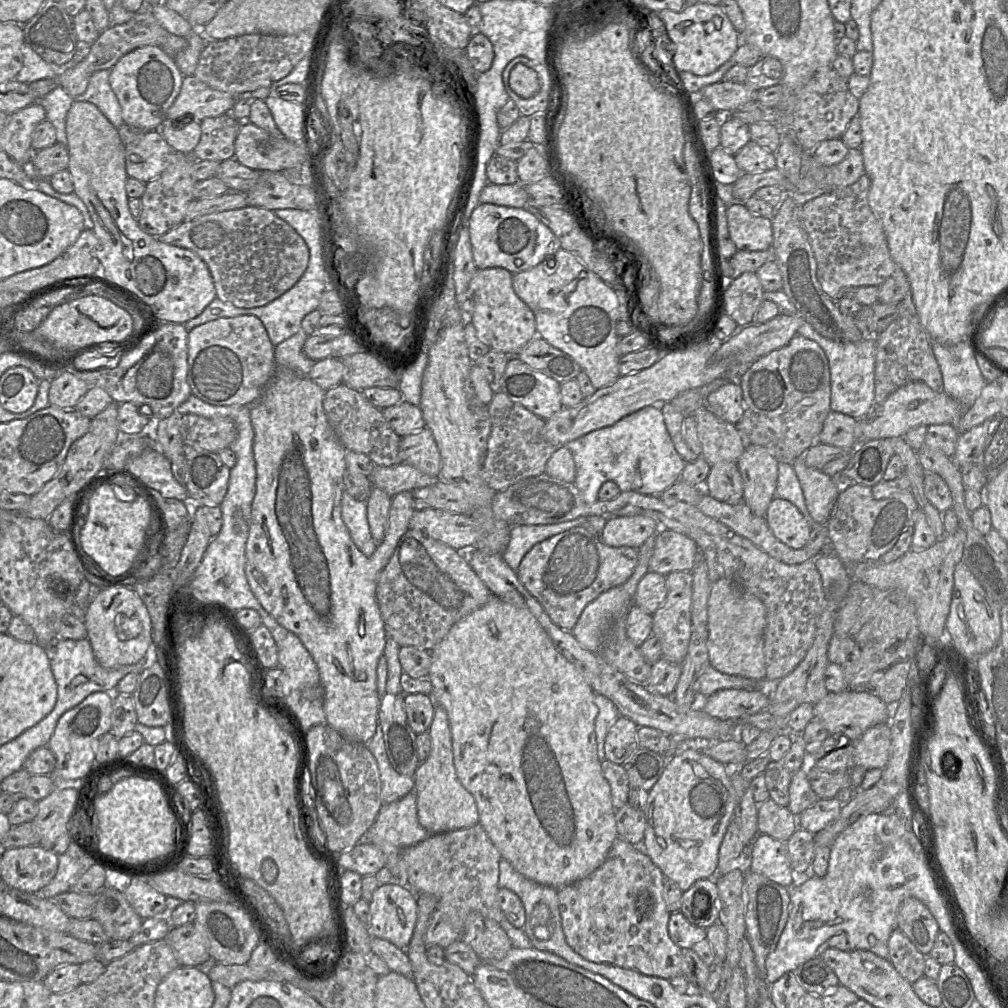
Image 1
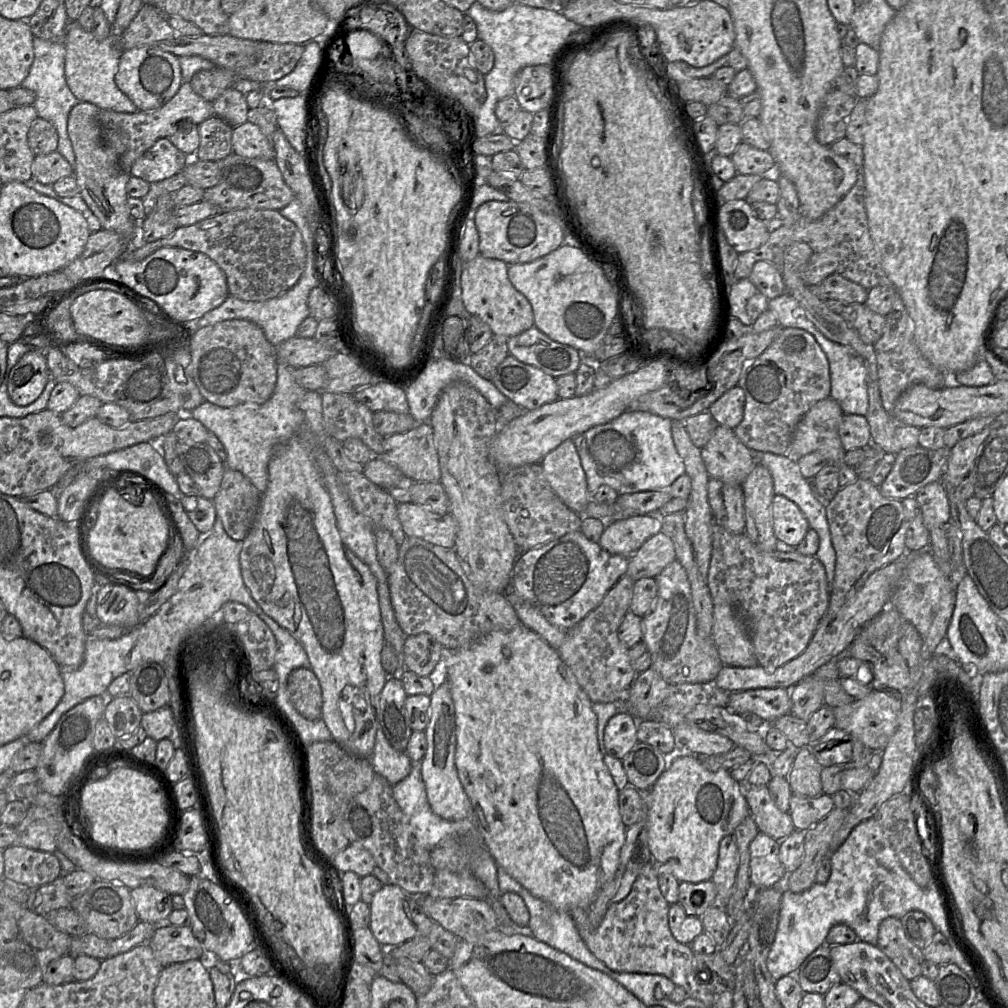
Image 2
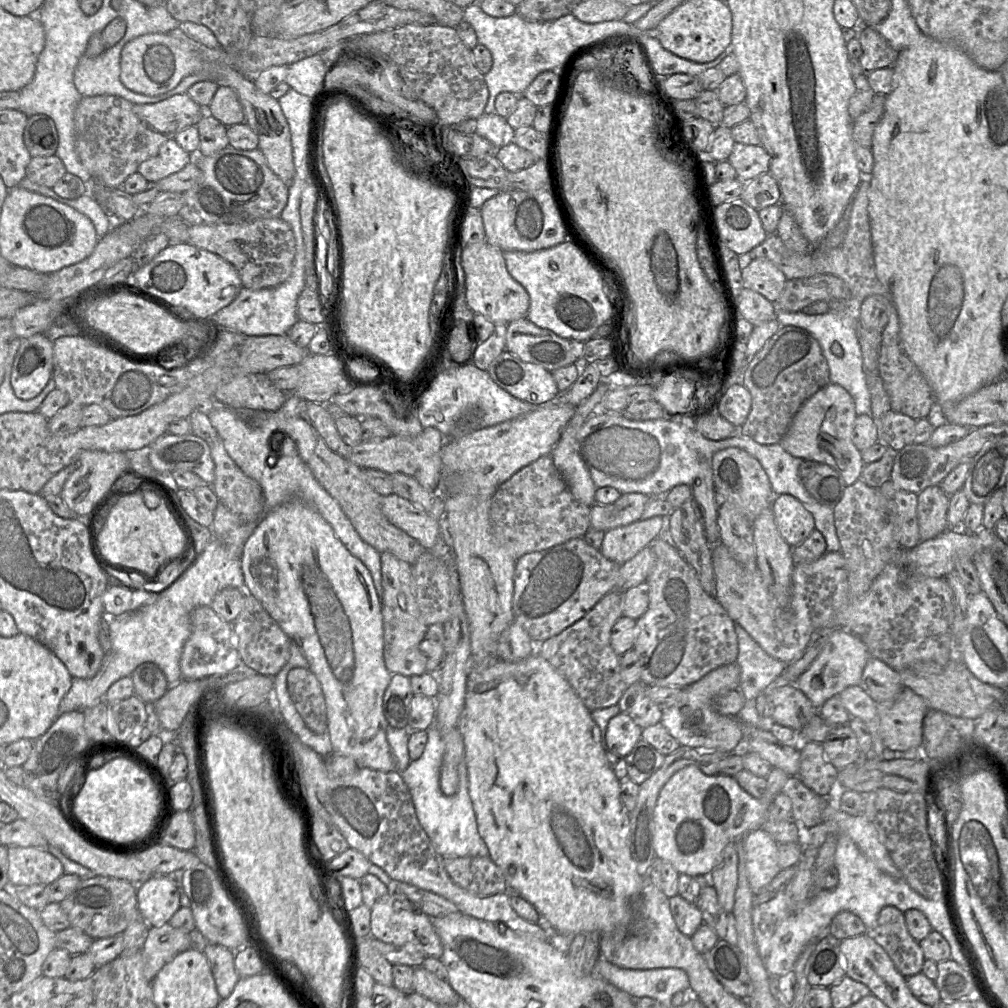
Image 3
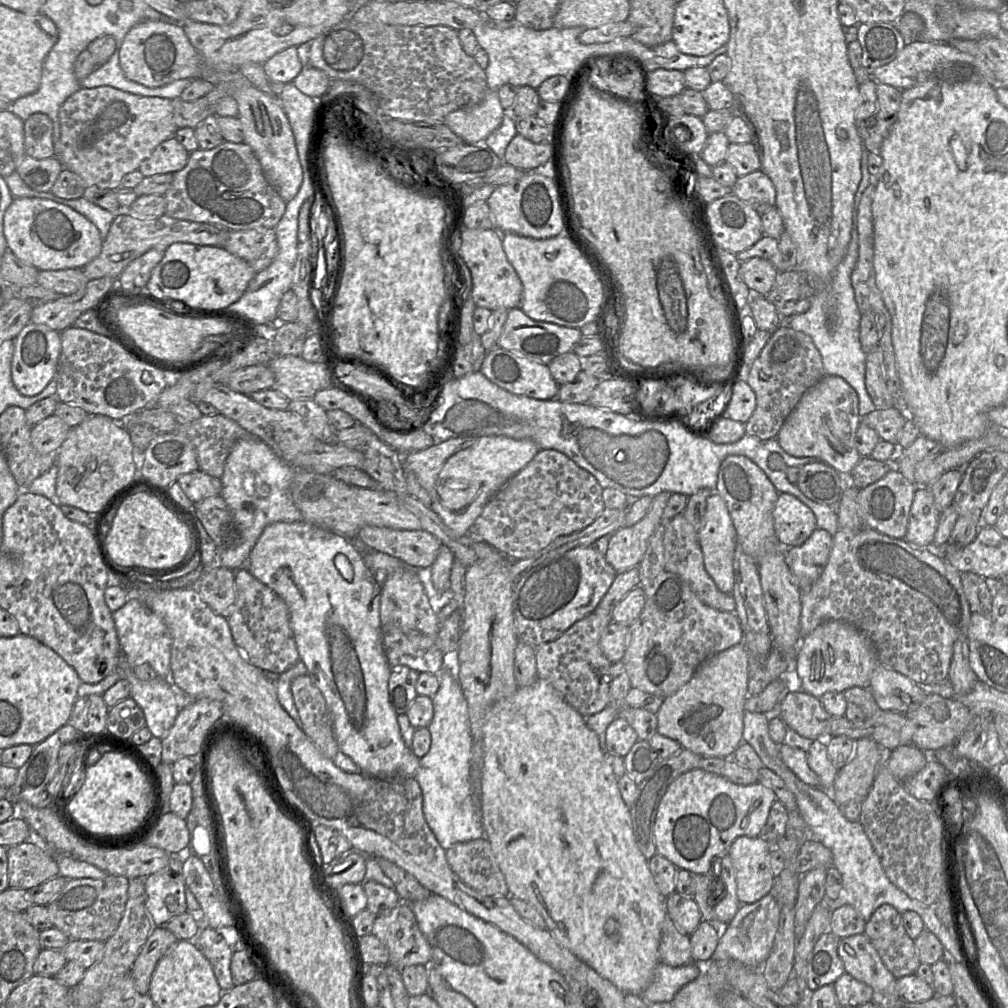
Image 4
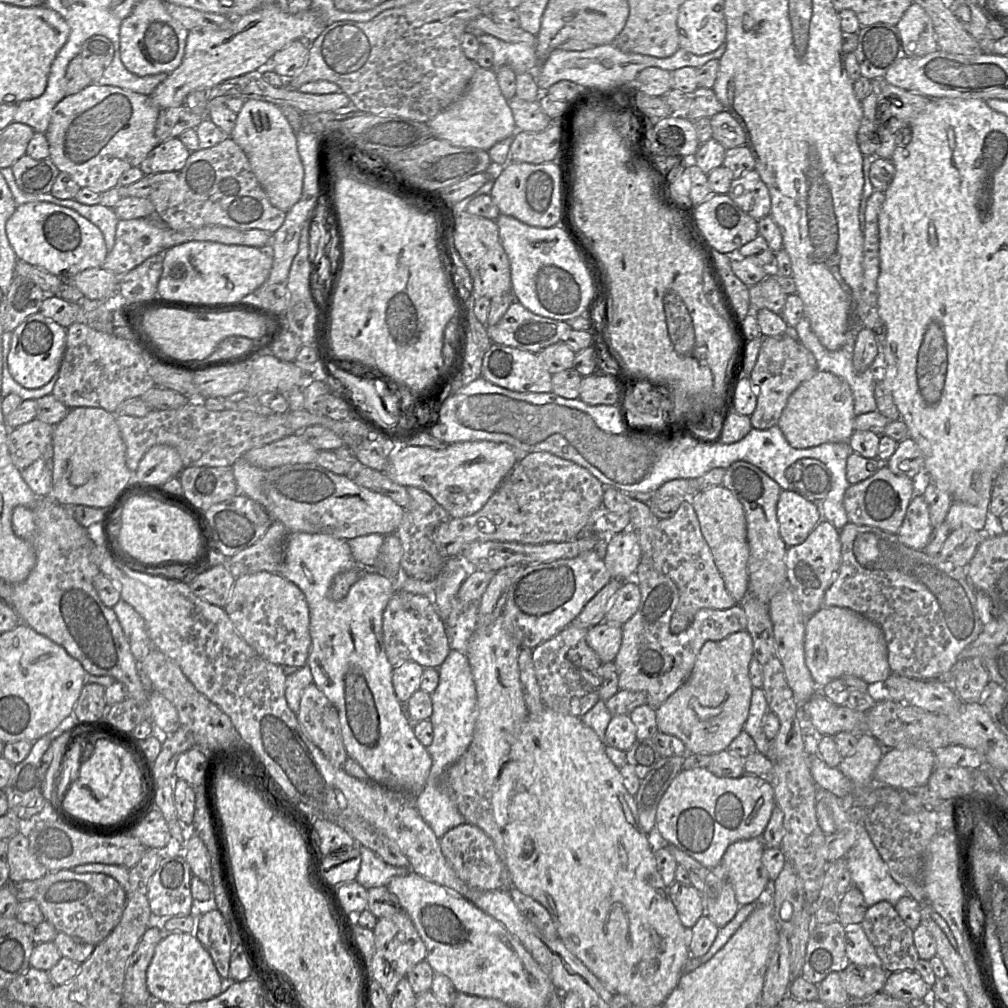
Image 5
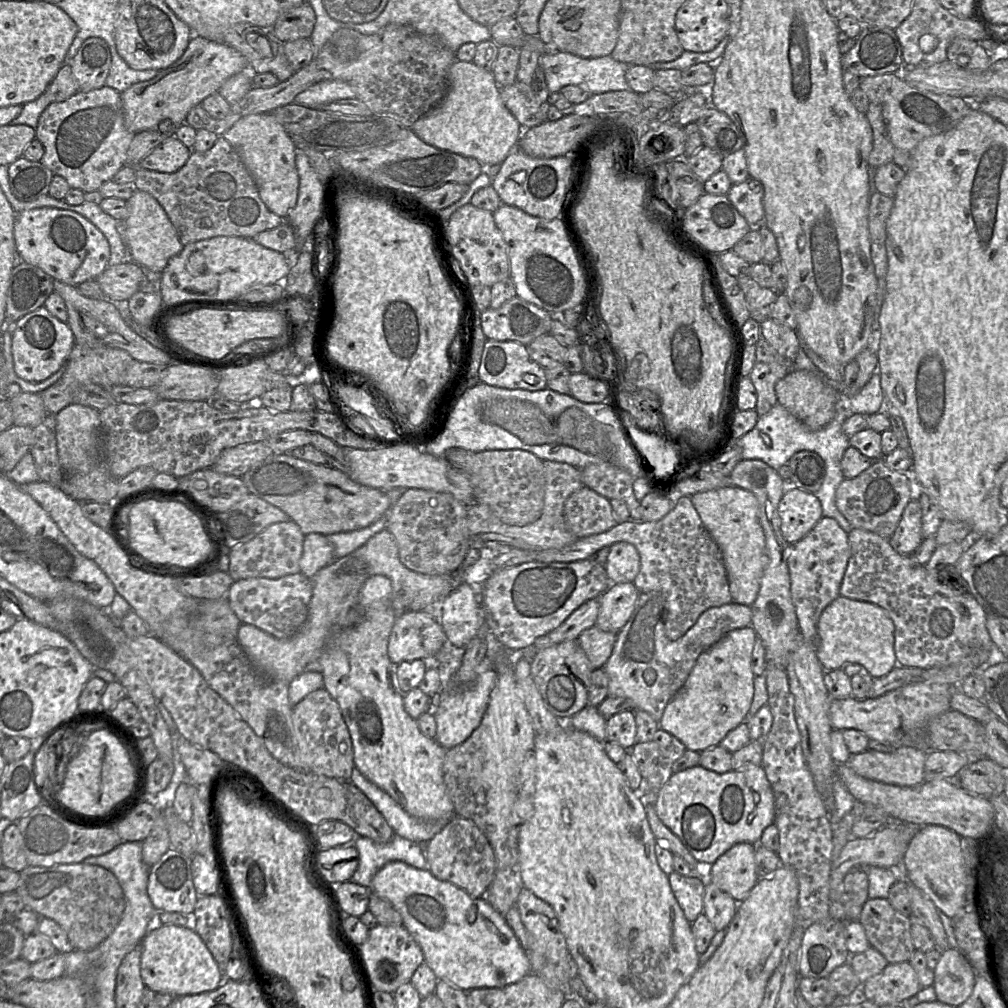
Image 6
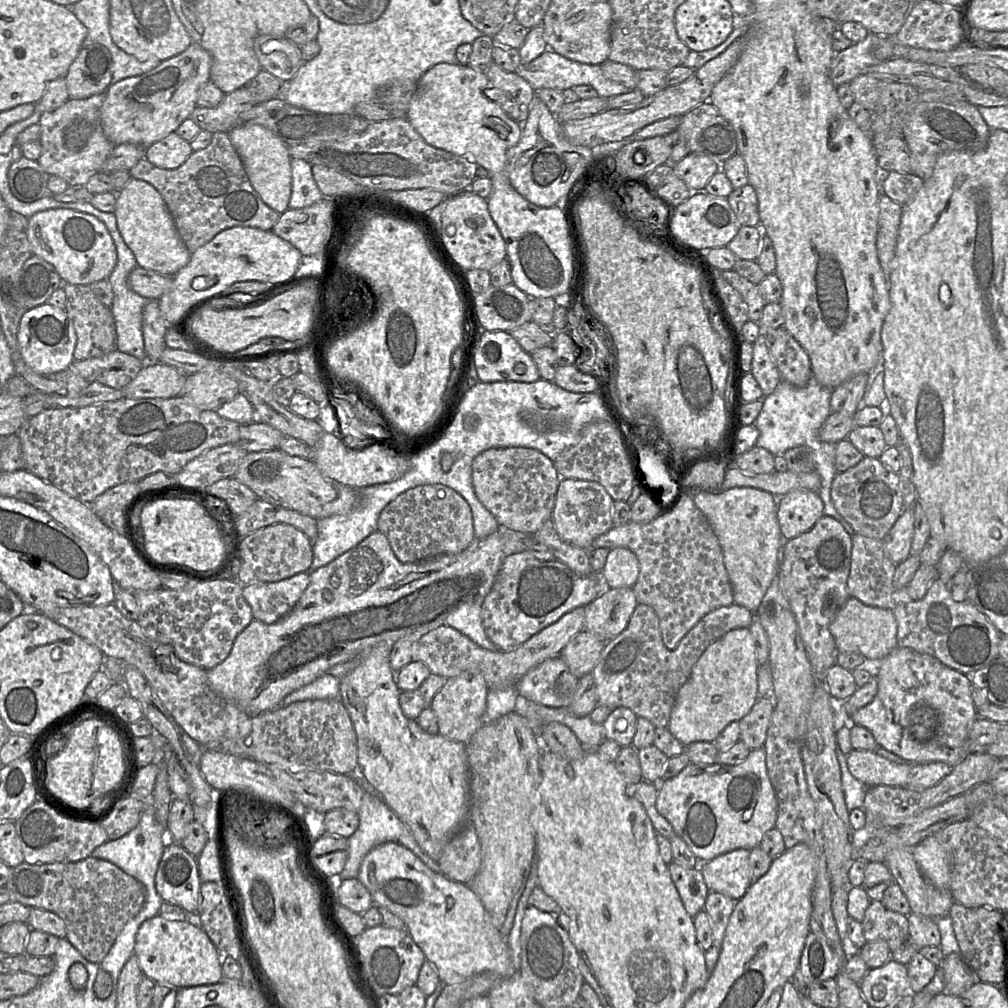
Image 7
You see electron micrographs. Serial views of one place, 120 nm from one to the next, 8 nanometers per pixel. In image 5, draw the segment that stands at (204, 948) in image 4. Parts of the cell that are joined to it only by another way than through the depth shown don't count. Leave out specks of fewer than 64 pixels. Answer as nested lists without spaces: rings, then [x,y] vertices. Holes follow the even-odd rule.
[[[193,899],[193,915],[196,917],[194,935],[211,955],[221,978],[230,979],[232,936],[221,912],[208,905]]]

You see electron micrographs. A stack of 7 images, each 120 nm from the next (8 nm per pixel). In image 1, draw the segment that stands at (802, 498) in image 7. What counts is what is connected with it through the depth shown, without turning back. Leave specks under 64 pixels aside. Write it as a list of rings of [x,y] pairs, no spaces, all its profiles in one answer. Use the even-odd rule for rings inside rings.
[[[774,498],[765,515],[766,523],[774,536],[793,549],[806,546],[811,525],[791,502]]]

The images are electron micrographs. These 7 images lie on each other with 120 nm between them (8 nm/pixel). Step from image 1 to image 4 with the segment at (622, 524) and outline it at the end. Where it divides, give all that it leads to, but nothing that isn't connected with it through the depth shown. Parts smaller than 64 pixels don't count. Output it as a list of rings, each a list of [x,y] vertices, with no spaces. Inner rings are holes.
[[[663,491],[655,495],[647,514],[639,522],[611,534],[604,557],[617,573],[639,565],[649,537],[663,522],[662,514],[671,494]]]

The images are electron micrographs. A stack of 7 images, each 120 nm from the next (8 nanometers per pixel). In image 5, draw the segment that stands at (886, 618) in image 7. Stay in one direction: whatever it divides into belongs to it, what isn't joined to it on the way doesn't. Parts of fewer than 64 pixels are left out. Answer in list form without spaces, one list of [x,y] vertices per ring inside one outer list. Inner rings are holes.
[[[821,607],[807,618],[804,634],[804,658],[819,689],[830,681],[852,675],[868,685],[883,682],[892,673],[881,628],[863,615],[842,607]]]

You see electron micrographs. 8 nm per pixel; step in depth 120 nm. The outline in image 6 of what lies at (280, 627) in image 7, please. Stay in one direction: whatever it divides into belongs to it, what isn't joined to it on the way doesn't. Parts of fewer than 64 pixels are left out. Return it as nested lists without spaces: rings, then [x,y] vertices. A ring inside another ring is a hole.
[[[385,528],[352,553],[333,560],[314,575],[308,617],[298,633],[279,639],[254,625],[241,624],[238,630],[239,644],[257,670],[272,680],[290,683],[305,671],[309,663],[319,658],[327,640],[335,631],[360,621],[362,607],[359,604],[359,592],[366,580],[374,575],[384,575],[390,579],[391,605],[397,614],[425,610],[431,604],[441,602],[460,584],[457,573],[425,575],[408,569],[400,561],[395,536]]]

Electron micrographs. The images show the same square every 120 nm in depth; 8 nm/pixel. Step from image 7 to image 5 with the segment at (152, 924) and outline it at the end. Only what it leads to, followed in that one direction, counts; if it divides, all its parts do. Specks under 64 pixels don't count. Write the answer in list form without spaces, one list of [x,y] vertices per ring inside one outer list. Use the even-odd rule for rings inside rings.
[[[164,933],[147,969],[146,982],[152,1000],[175,1006],[210,1000],[239,983],[221,978],[211,955],[193,933]]]

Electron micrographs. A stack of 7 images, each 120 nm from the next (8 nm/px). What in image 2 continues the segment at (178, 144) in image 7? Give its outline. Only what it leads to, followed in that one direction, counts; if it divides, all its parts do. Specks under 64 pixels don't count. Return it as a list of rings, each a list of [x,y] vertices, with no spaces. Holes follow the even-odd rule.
[[[161,138],[132,165],[130,175],[157,183],[182,171],[190,157],[176,148],[168,138]]]

